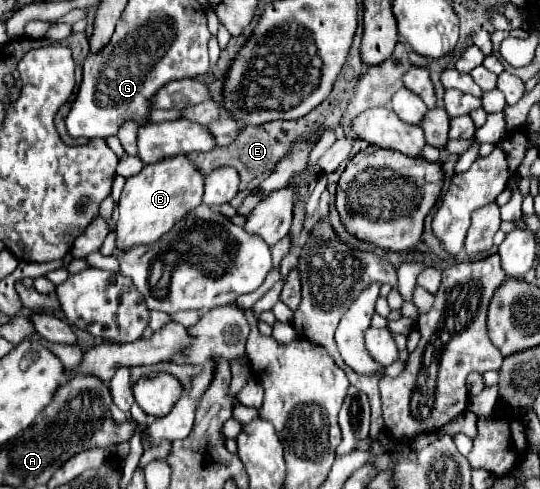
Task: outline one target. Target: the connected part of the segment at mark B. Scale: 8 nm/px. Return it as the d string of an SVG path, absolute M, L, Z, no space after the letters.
M165 157L163 161L145 165L137 175L129 177L119 201L117 247L129 249L131 245L147 245L159 241L173 229L177 219L183 219L191 209L203 203L203 173L187 157Z

